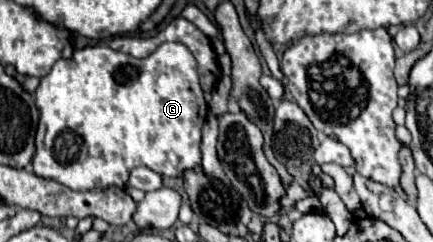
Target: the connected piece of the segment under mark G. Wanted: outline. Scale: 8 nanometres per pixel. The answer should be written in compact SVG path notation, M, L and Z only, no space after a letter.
M163 43L161 47L157 47L157 51L153 51L153 55L145 57L145 59L135 59L131 55L125 55L121 51L111 49L109 45L87 45L81 51L75 51L71 59L59 59L53 69L49 71L49 75L45 75L35 91L35 99L37 99L37 107L41 111L41 119L39 119L39 135L35 139L37 143L37 155L33 157L33 171L39 177L45 179L55 179L57 183L75 189L75 191L85 191L85 189L97 189L97 187L125 187L127 185L127 177L129 171L137 165L145 165L149 169L153 169L159 175L167 175L167 177L179 177L183 175L189 167L195 167L201 163L201 153L199 153L199 145L201 145L201 127L203 121L209 113L207 103L203 99L203 91L199 87L199 77L197 77L197 63L191 55L191 51L183 45L183 43Z

